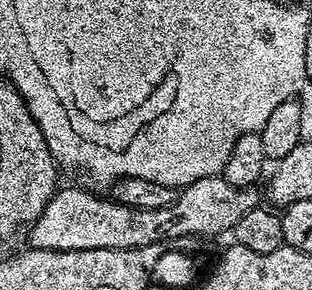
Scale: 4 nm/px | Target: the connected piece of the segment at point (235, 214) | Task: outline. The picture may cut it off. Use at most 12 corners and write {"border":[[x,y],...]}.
{"border":[[196,179],[168,207],[59,188],[31,249],[148,247],[229,234],[257,188]]}

